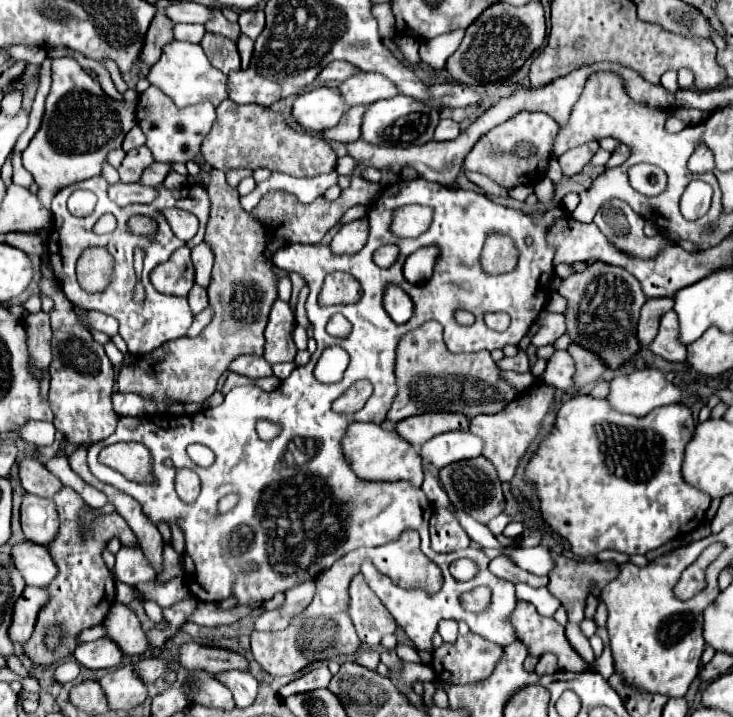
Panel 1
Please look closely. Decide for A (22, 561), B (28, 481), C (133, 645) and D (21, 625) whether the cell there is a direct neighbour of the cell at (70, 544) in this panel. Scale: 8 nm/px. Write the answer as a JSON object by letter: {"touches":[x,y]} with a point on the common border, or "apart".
{"A":{"touches":[55,564]},"B":{"touches":[57,491]},"C":{"touches":[108,612]},"D":{"touches":[40,612]}}

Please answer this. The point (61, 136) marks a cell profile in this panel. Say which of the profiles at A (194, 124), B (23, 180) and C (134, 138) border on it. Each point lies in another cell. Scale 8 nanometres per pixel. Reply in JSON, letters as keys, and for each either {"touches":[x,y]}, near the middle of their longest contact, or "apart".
{"A":{"touches":[135,114]},"B":{"touches":[26,169]},"C":{"touches":[126,134]}}

